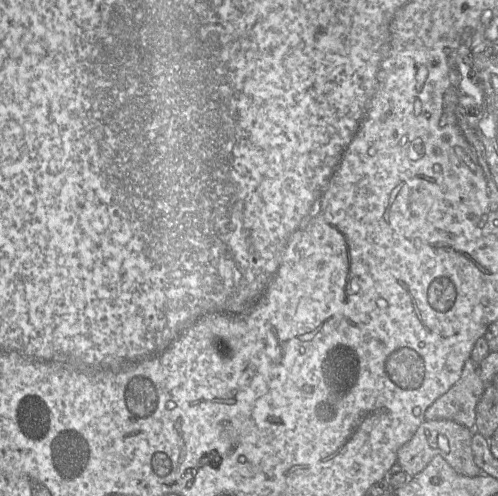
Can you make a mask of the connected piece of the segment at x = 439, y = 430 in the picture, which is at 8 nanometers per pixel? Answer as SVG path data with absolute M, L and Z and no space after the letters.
M451 420L423 421L413 436L397 451L397 463L410 478L420 473L435 457L441 456L460 475L476 477L482 473L475 464L471 449L473 430Z

